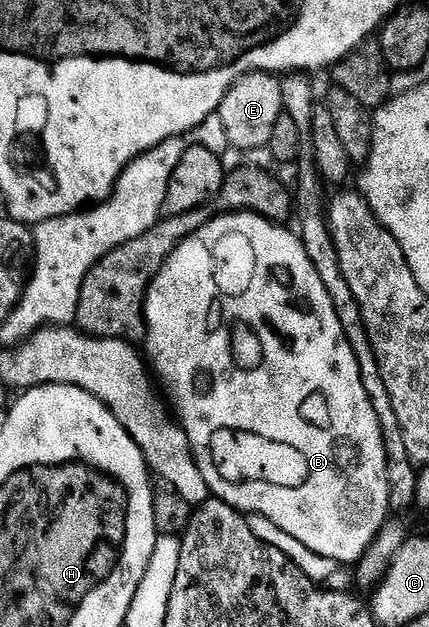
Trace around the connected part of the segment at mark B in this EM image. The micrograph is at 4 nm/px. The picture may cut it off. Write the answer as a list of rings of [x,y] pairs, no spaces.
[[[224,213],[212,216],[205,227],[186,237],[175,248],[173,255],[169,255],[161,271],[151,278],[151,285],[147,288],[145,357],[150,368],[157,374],[161,389],[163,384],[162,392],[169,398],[174,416],[183,426],[210,496],[231,505],[244,515],[259,513],[262,517],[267,517],[277,523],[281,531],[286,531],[288,535],[293,535],[293,539],[305,543],[309,551],[325,559],[338,561],[340,566],[351,567],[366,555],[367,548],[377,539],[392,512],[387,452],[377,411],[373,411],[373,403],[369,403],[369,395],[365,395],[361,371],[357,367],[353,347],[343,334],[337,311],[333,311],[333,299],[329,299],[329,291],[325,291],[325,283],[321,283],[317,267],[313,267],[302,237],[298,232],[291,230],[290,233],[287,228],[286,224],[271,221],[259,213]]]

